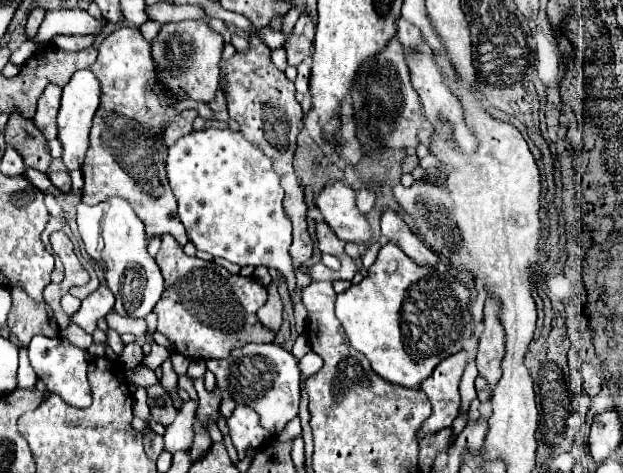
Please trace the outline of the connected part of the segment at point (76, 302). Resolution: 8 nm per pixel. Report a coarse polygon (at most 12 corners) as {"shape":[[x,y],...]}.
{"shape":[[65,294],[61,306],[69,316],[79,310],[81,300]]}

